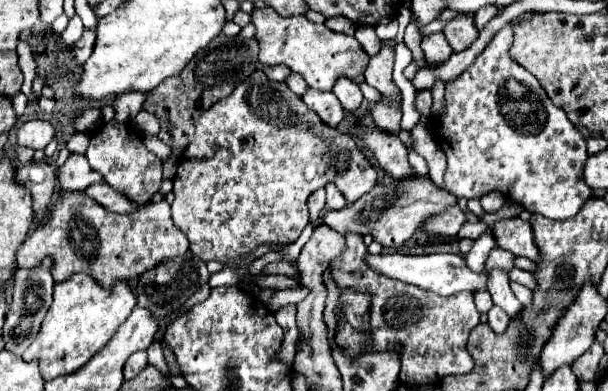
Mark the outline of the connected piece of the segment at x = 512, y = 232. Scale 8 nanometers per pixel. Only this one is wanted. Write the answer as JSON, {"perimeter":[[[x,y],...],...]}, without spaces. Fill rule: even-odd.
{"perimeter":[[[521,218],[501,220],[493,226],[493,234],[497,238],[497,246],[513,252],[515,256],[525,256],[533,262],[541,260],[541,250],[537,250],[529,222]]]}

